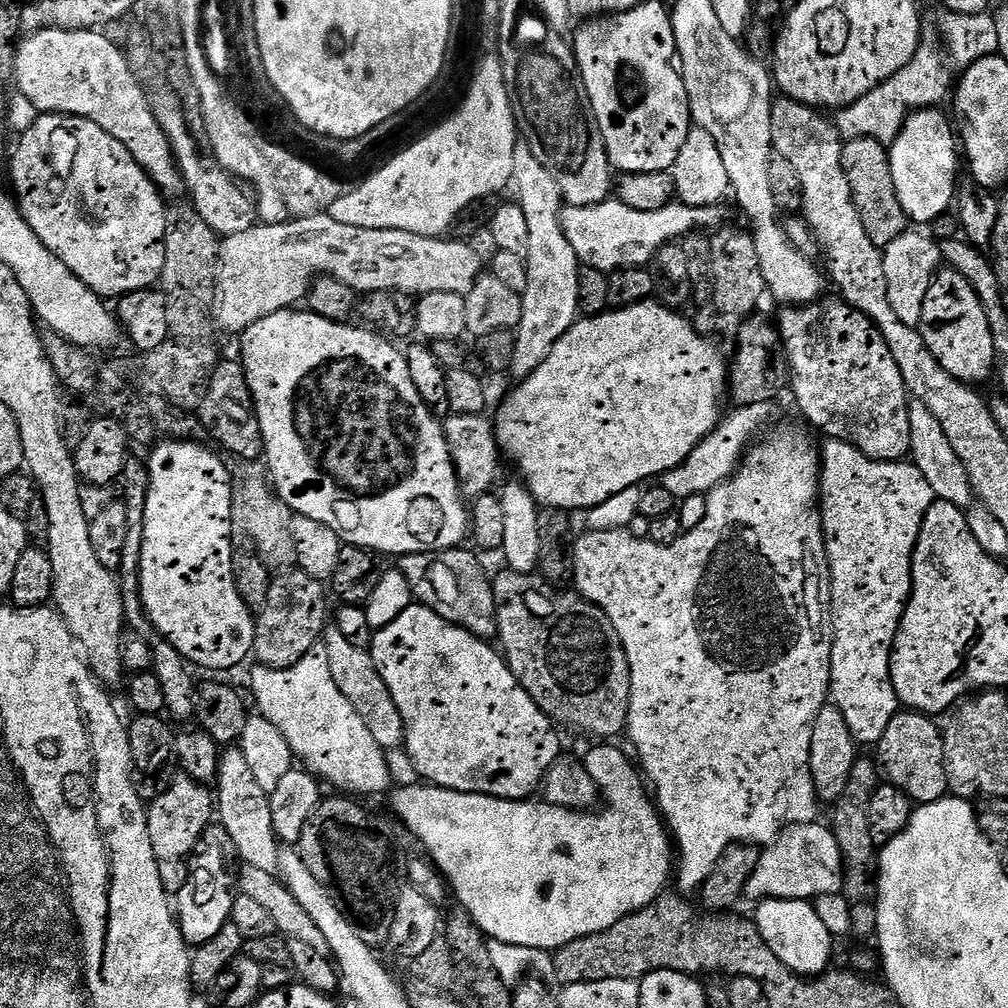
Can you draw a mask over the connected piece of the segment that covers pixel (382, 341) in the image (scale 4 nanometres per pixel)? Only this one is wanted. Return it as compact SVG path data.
M285 310L270 314L266 318L258 318L239 337L238 356L244 365L252 400L256 403L256 413L264 439L266 467L276 493L295 515L314 518L314 522L330 526L330 530L334 530L334 534L338 534L344 544L355 544L357 548L366 548L370 552L389 552L393 558L399 558L410 552L440 552L444 548L459 548L470 532L470 512L466 507L465 497L460 495L460 483L456 477L454 462L450 458L444 425L429 410L426 402L422 402L422 394L418 394L414 381L410 379L404 352L396 349L391 339L367 327L351 328L352 326L348 322L335 324L333 320L316 316L307 310Z

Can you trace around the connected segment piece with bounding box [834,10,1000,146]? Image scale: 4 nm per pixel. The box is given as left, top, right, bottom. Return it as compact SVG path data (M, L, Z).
M947 10L941 11L941 13L941 16L936 20L936 28L928 23L921 27L918 50L914 54L914 58L910 58L910 62L906 66L902 66L902 70L898 70L898 74L886 78L886 82L882 82L874 90L870 90L870 94L858 98L858 102L839 109L835 113L834 123L845 141L857 140L858 138L874 138L878 142L885 144L885 146L890 146L898 138L905 120L912 113L917 112L920 108L934 108L943 105L942 102L947 96L949 99L950 93L954 88L952 72L957 71L956 73L963 74L974 62L999 53L998 26L996 25L995 15L988 12L983 12L982 14L958 14Z

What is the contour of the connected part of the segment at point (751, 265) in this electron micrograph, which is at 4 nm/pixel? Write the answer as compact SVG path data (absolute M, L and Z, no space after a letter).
M724 226L711 237L712 274L710 289L712 300L720 312L735 318L747 318L757 311L760 299L766 296L762 268L758 266L758 250L751 231Z

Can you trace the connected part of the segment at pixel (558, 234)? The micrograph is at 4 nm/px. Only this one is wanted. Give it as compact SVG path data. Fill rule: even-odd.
M517 142L517 144L514 146L514 170L512 171L511 187L513 189L516 188L517 197L515 196L515 199L519 203L520 209L522 210L522 214L526 214L526 226L530 229L530 234L528 235L526 241L526 263L528 265L528 281L526 282L526 290L522 293L522 318L520 319L520 321L518 322L518 326L514 330L514 335L516 337L516 345L514 346L514 358L512 359L512 367L510 369L511 375L514 374L516 375L516 378L523 378L529 376L531 372L533 372L534 370L538 370L538 366L542 366L542 362L546 362L546 358L550 354L550 350L552 349L552 347L554 347L558 342L558 338L562 338L562 334L566 334L566 330L570 330L570 326L572 324L575 324L578 317L581 315L580 303L578 302L578 278L580 277L580 269L582 265L580 263L580 259L578 259L578 257L576 257L576 255L574 254L574 246L570 246L570 242L566 238L566 234L564 233L564 231L562 230L562 226L560 225L560 214L562 211L562 197L560 191L558 190L558 182L554 182L554 178L552 177L550 172L546 170L544 166L542 166L542 162L538 162L538 158L534 158L534 154L530 150L530 146L526 142Z

